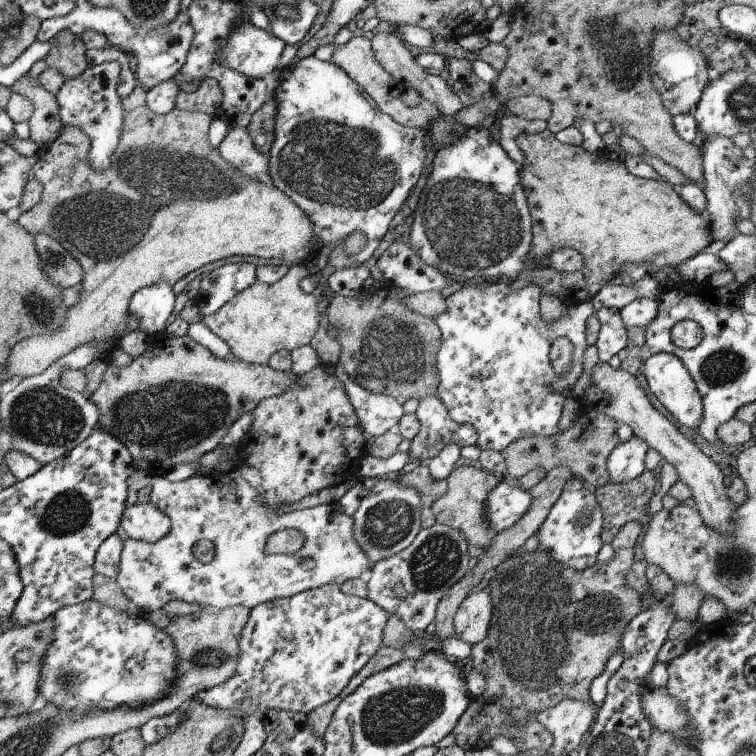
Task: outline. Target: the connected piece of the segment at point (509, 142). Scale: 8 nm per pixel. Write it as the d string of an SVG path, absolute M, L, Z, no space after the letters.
M510 116L499 118L496 122L497 140L516 164L525 160L522 150L517 146L516 138L521 133L540 133L547 129L547 122L541 119L525 120L521 117Z

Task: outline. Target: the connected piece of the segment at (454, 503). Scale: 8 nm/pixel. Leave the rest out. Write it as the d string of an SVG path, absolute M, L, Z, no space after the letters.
M460 466L455 468L446 482L447 492L431 505L435 521L460 531L468 545L488 551L496 532L489 530L491 526L486 515L487 495L501 482L500 478L478 466Z

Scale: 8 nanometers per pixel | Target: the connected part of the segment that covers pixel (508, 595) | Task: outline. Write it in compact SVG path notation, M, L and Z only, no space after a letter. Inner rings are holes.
M637 521L628 522L624 527L622 527L615 540L611 543L614 550L613 558L610 561L600 563L597 562L595 566L591 568L583 569L578 571L577 569L572 569L571 567L566 567L559 561L551 558L546 552L542 550L537 550L536 552L519 552L516 551L511 553L487 578L486 589L492 598L492 621L490 622L490 628L488 628L488 635L485 640L472 645L472 654L467 663L468 667L473 667L474 670L480 672L487 683L487 690L481 695L480 699L472 698L469 708L462 714L459 722L456 724L452 734L455 736L454 744L459 748L462 748L464 752L471 750L482 749L490 744L490 739L498 734L504 734L506 732L506 722L508 718L505 718L500 714L500 710L506 706L506 708L516 709L517 707L523 707L528 711L531 711L534 715L538 715L544 710L556 707L558 703L564 701L565 699L573 699L578 701L587 702L589 700L589 689L592 682L604 673L606 664L611 660L614 654L622 652L621 648L621 637L623 633L627 630L628 624L636 617L645 611L643 607L643 598L636 590L630 588L627 585L626 576L631 571L631 566L634 563L634 547L638 540L638 536L641 533L641 524ZM492 688L500 688L500 692L506 696L514 696L512 700L522 700L522 702L492 702Z

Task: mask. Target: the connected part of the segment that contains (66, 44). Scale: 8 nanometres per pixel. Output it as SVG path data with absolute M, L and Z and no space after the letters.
M69 31L58 32L55 37L58 42L44 58L45 64L57 69L65 81L80 77L90 66L84 42Z

